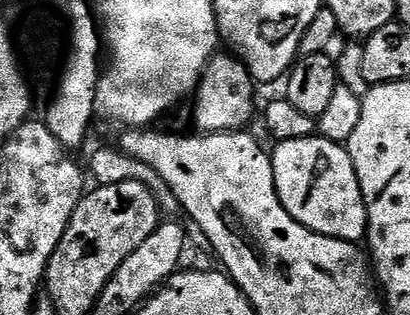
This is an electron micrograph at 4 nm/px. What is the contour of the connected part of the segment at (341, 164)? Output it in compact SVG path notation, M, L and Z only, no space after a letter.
M320 134L277 143L271 151L275 189L283 209L317 235L360 244L366 238L369 218L365 198L348 150L340 143L322 139Z

